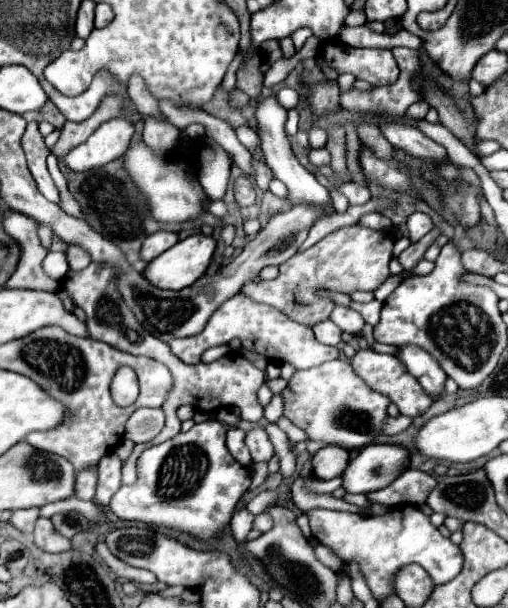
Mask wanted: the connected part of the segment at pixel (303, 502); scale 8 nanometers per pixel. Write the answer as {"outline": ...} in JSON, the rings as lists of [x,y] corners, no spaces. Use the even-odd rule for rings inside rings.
{"outline":[[[297,479],[291,487],[291,493],[293,493],[293,503],[301,509],[301,511],[311,511],[311,509],[329,509],[333,511],[347,511],[347,513],[359,513],[359,515],[365,515],[369,513],[371,509],[371,501],[367,507],[357,507],[343,501],[343,499],[335,499],[333,495],[311,495],[303,489],[303,481],[305,479]]]}

